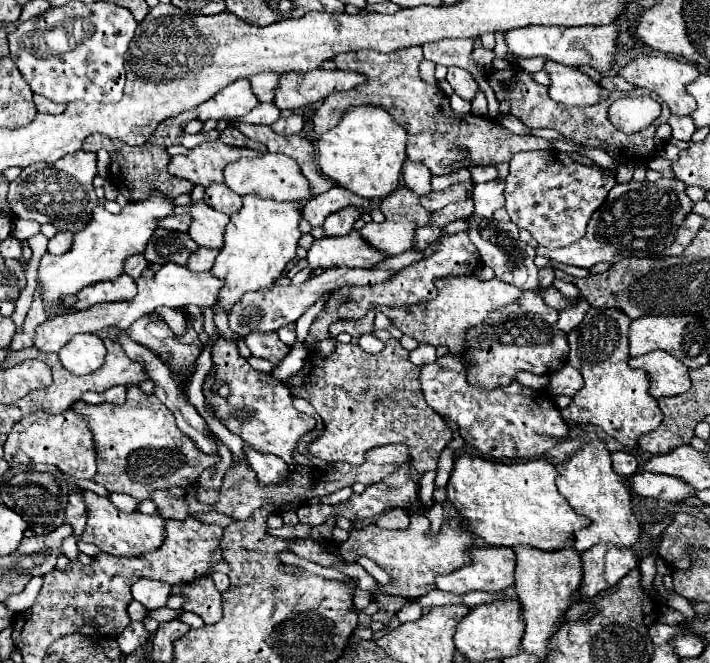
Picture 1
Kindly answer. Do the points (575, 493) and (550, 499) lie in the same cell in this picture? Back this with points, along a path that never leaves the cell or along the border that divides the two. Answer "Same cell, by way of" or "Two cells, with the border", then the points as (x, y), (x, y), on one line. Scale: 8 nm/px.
Two cells, with the border (557, 470), (559, 475), (556, 483), (559, 492), (567, 499), (567, 502), (577, 514), (588, 516), (588, 518)

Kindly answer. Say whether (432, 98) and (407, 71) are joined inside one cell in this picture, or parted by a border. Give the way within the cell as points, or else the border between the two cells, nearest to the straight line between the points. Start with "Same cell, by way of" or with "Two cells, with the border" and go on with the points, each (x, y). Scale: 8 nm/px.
Same cell, by way of (418, 87)

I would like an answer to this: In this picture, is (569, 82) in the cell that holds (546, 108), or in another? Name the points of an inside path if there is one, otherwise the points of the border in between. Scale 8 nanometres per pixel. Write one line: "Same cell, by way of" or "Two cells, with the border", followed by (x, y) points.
Two cells, with the border (548, 87), (551, 100), (576, 107), (598, 104), (601, 100), (608, 98), (610, 93)

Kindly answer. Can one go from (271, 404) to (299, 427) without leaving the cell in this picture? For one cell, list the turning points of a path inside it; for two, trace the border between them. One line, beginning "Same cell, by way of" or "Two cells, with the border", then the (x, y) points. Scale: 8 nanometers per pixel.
Same cell, by way of (290, 435)

